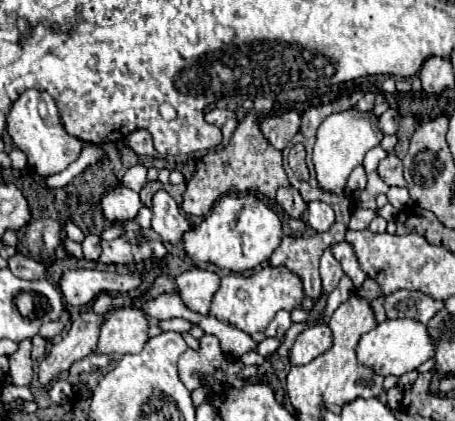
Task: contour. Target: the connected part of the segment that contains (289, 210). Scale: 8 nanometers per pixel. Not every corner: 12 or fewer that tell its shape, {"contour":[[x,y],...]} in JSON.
{"contour":[[281,187],[275,201],[293,219],[307,209],[299,191]]}

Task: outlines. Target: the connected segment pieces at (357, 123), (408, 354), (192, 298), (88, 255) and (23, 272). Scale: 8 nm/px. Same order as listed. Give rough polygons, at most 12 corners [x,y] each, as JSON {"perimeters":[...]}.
{"perimeters":[[[357,109],[329,115],[313,147],[317,185],[341,195],[383,135]],[[387,319],[361,337],[359,365],[401,377],[433,357],[423,323]],[[209,269],[175,277],[185,307],[207,317],[219,277]],[[87,235],[83,245],[83,257],[97,261],[101,255],[101,239]],[[17,253],[7,259],[13,275],[41,279],[47,275],[43,263]]]}

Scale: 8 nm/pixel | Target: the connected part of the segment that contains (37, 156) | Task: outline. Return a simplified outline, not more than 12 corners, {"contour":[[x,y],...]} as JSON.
{"contour":[[29,89],[7,131],[37,175],[61,173],[83,141],[49,93]]}

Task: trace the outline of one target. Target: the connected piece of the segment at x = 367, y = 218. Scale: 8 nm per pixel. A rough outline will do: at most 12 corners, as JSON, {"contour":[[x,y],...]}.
{"contour":[[357,208],[348,228],[367,229],[378,215],[378,209]]}

